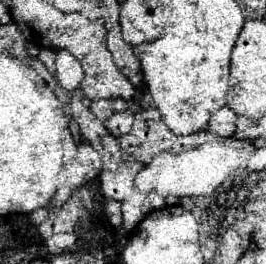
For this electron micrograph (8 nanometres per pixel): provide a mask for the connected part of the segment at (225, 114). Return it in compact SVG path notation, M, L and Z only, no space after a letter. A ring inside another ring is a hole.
M221 106L215 116L209 120L209 132L217 134L217 136L233 136L237 132L237 112L233 112L233 108L229 106Z

